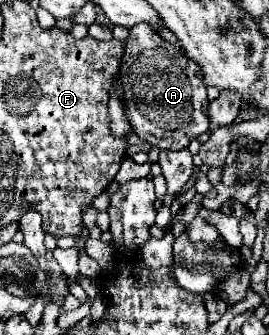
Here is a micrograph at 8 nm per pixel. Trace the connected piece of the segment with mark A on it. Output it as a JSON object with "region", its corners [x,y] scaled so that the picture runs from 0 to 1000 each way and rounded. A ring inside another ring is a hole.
{"region":[[[546,69],[480,87],[450,176],[450,242],[465,266],[465,349],[502,403],[591,451],[665,451],[777,385],[770,260],[747,206],[658,140],[606,122]]]}

